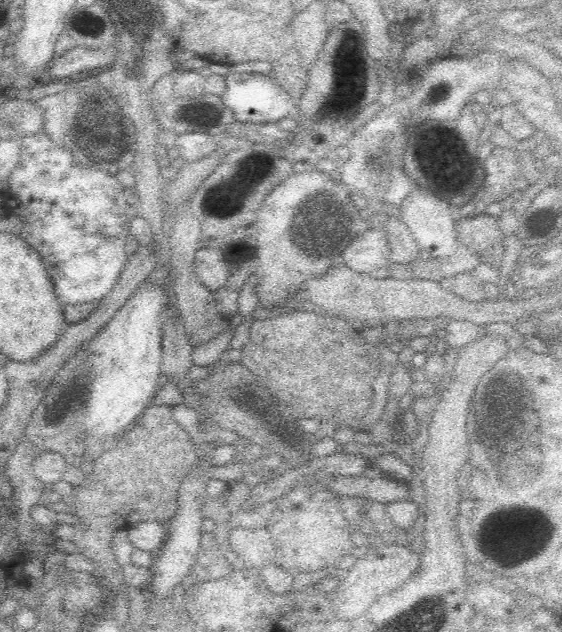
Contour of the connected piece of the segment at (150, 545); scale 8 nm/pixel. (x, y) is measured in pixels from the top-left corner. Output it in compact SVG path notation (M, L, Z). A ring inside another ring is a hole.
M154 520L154 522L142 522L142 524L136 524L136 526L122 526L120 529L126 529L128 531L126 548L139 548L140 550L148 551L154 555L155 552L158 551L156 548L160 548L160 546L162 546L162 542L166 540L166 534L168 531L166 531L163 525L166 524L166 521L168 520L164 520L164 522L156 522L156 520Z

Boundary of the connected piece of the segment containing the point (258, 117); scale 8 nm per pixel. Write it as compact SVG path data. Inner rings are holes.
M227 74L226 90L222 94L222 102L233 112L233 118L241 122L258 122L258 124L268 124L268 122L278 122L286 116L298 118L298 106L296 102L282 92L272 76L264 74Z

